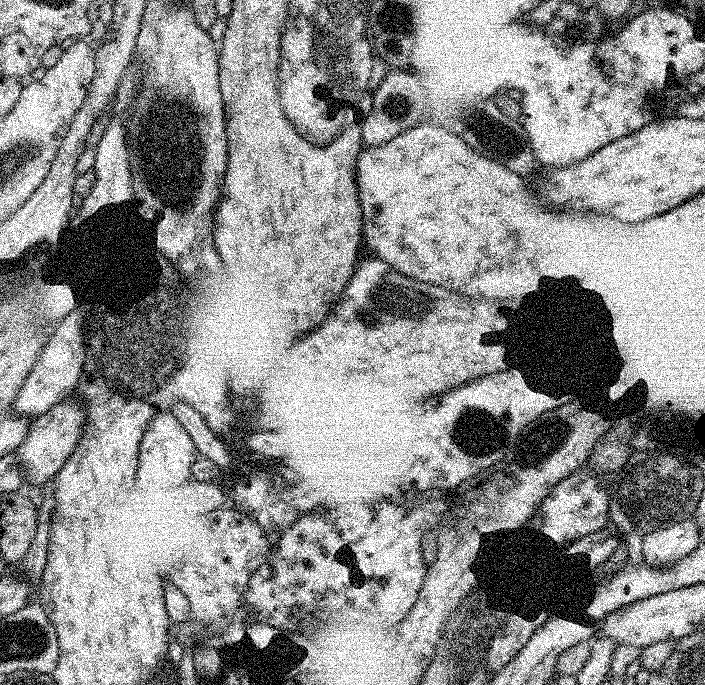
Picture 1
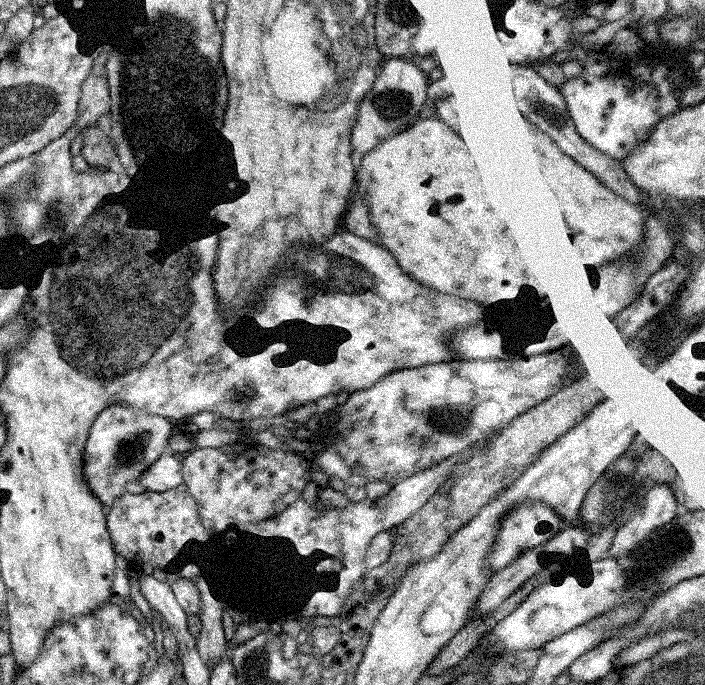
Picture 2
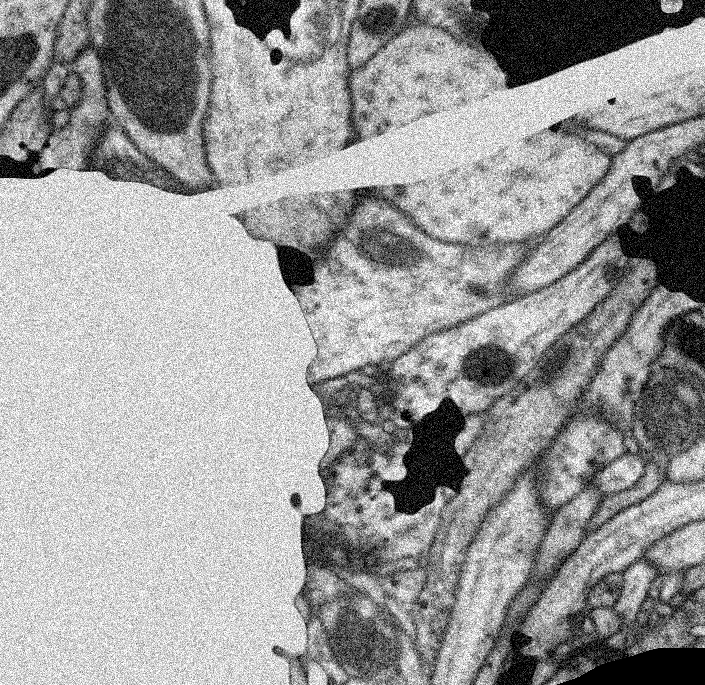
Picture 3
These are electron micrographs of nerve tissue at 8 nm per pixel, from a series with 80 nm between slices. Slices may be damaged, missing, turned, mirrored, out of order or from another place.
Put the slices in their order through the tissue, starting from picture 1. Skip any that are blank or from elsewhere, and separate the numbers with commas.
1, 3, 2

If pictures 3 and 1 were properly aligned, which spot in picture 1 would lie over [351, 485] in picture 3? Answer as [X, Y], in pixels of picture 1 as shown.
[329, 547]

